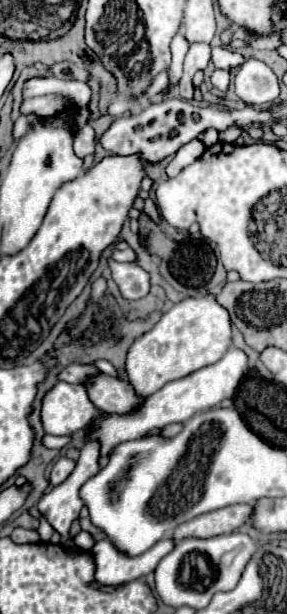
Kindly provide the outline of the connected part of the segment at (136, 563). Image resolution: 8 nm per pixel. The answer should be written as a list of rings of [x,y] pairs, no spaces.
[[[165,536],[141,556],[125,556],[121,550],[115,548],[111,540],[99,540],[91,550],[97,564],[95,580],[103,586],[121,586],[135,578],[147,576],[173,548],[175,540],[171,536]]]

